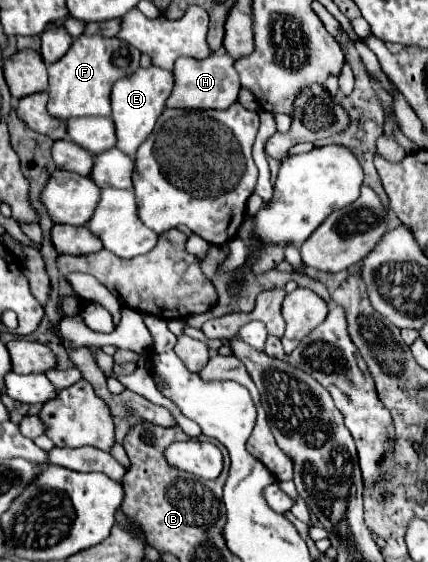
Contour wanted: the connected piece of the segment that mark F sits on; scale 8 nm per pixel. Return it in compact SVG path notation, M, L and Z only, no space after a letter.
M81 34L63 58L49 64L49 114L63 120L75 116L111 116L111 86L139 68L139 56L141 52L123 40Z

